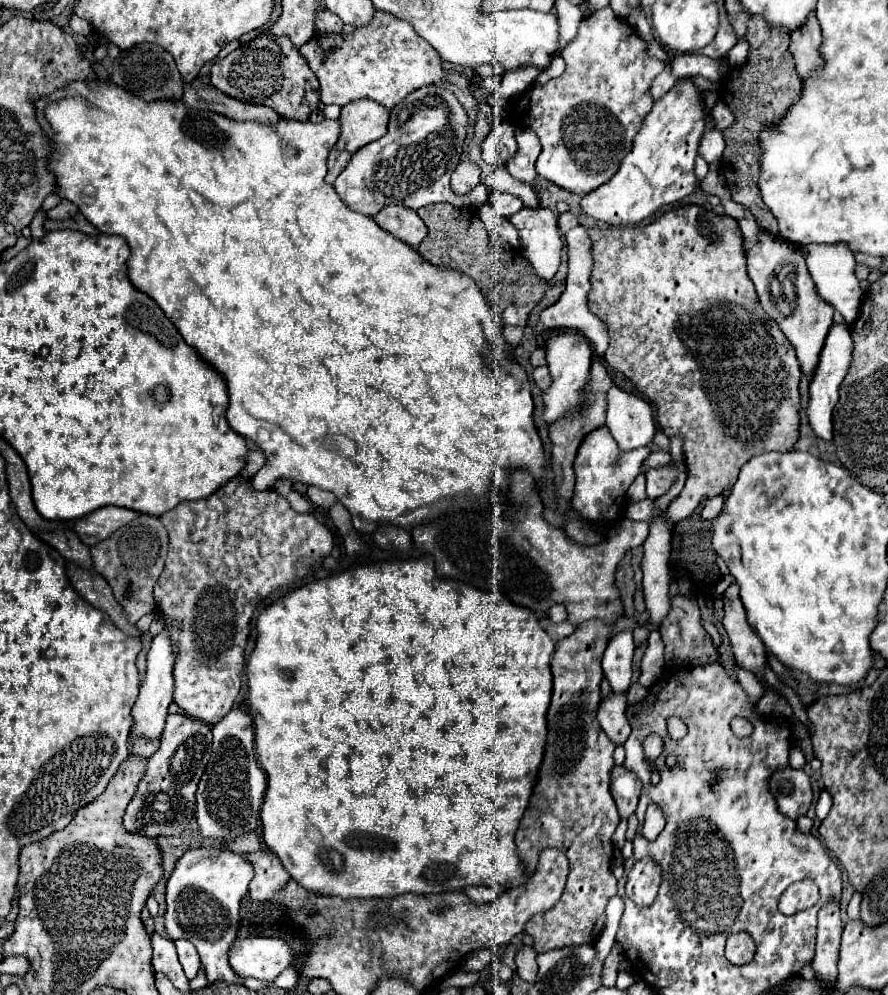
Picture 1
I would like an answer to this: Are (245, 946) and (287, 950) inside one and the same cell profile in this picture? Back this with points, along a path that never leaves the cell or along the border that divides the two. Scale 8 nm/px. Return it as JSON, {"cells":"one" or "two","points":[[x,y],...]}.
{"cells":"one","points":[[266,948]]}

